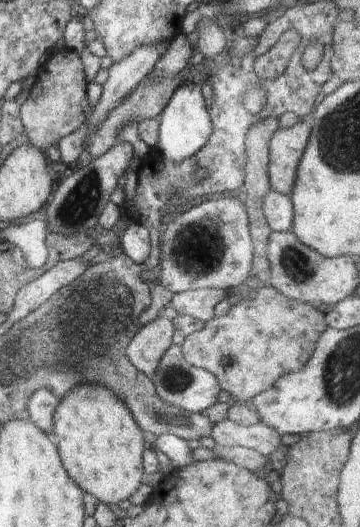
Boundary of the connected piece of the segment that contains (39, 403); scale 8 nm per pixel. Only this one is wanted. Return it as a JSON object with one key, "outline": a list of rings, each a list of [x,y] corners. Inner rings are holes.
{"outline":[[[40,388],[29,397],[26,409],[29,415],[29,422],[32,422],[38,429],[46,434],[52,434],[54,423],[54,410],[58,406],[56,397],[50,388]]]}

